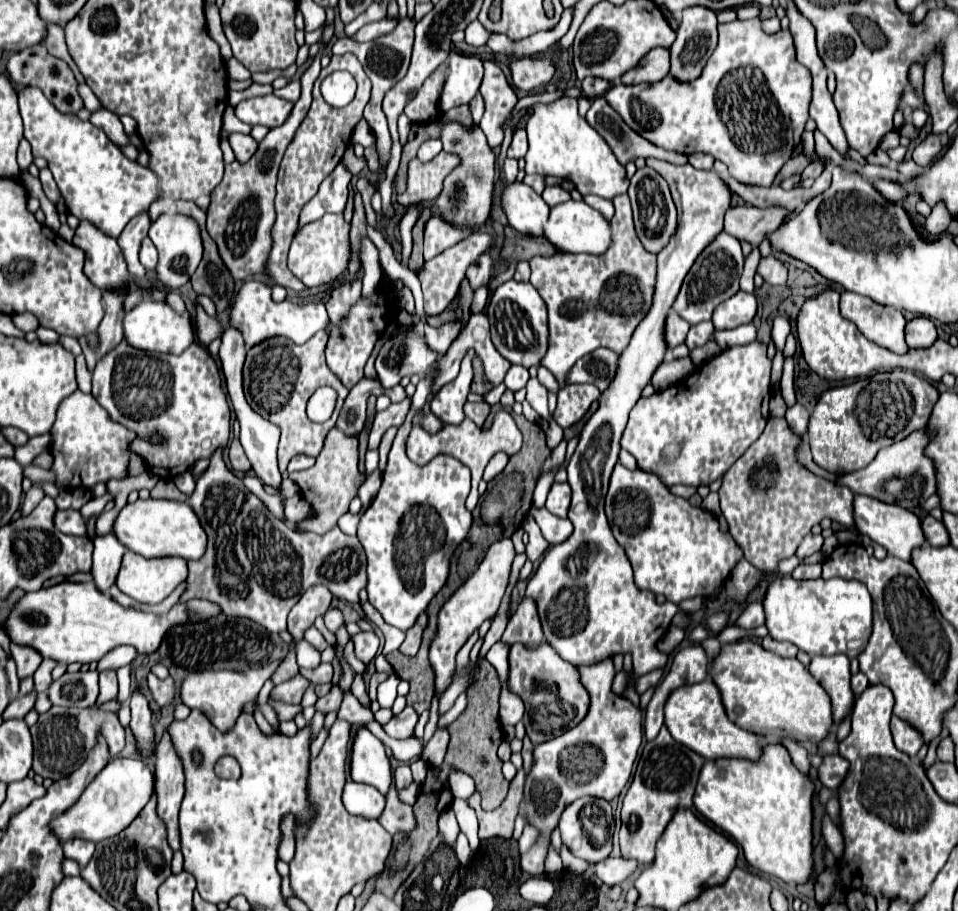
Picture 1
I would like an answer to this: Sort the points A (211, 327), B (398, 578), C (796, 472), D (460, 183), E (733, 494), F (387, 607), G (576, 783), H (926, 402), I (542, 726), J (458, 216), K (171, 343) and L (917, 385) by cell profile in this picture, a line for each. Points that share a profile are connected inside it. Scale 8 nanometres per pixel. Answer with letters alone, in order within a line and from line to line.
A
B F
C E
D J
G
H L
I
K

